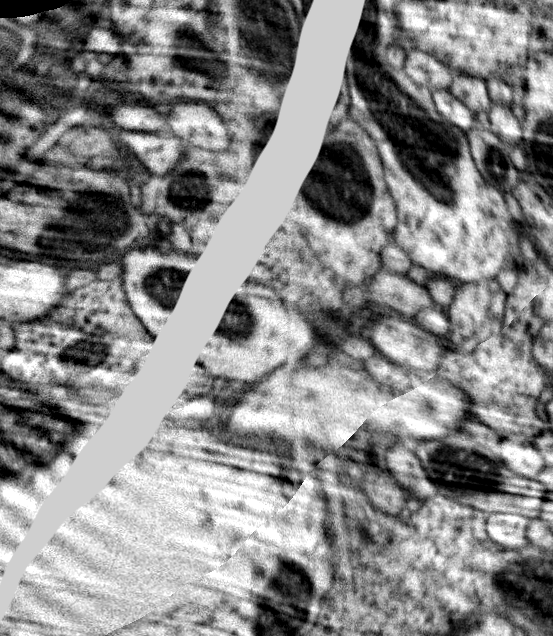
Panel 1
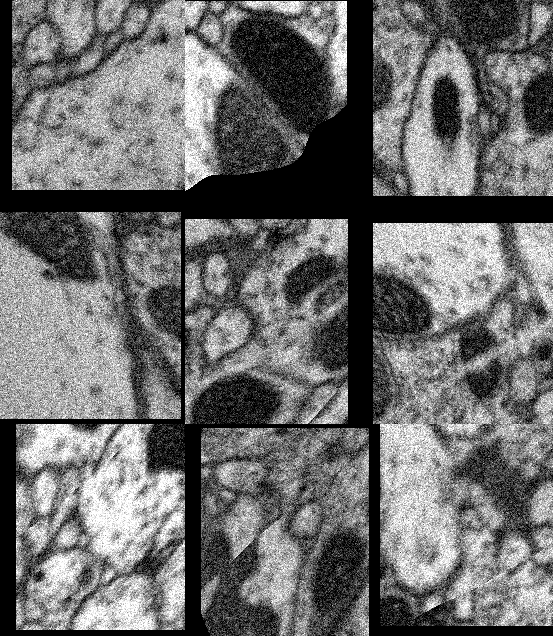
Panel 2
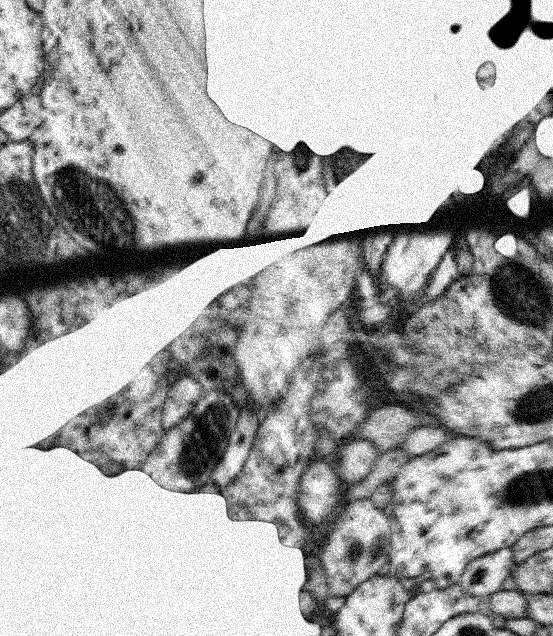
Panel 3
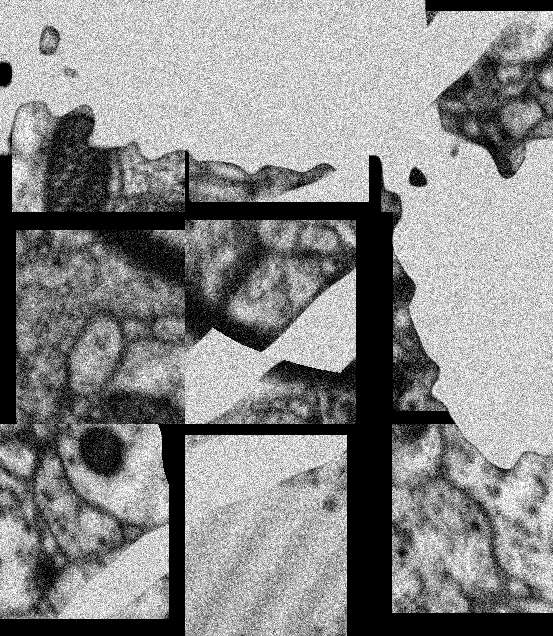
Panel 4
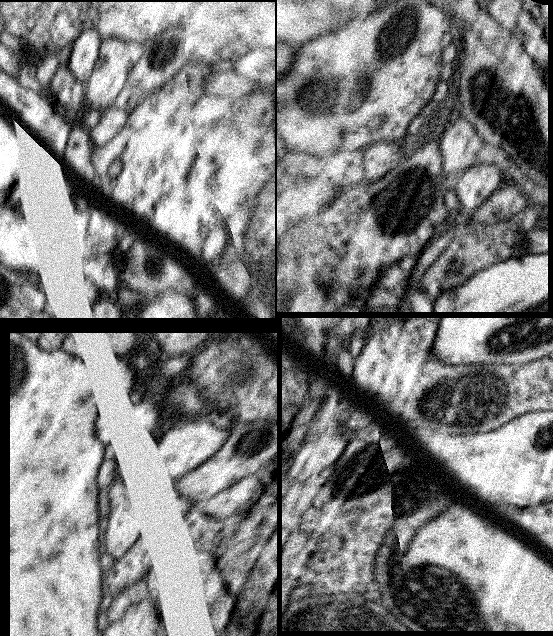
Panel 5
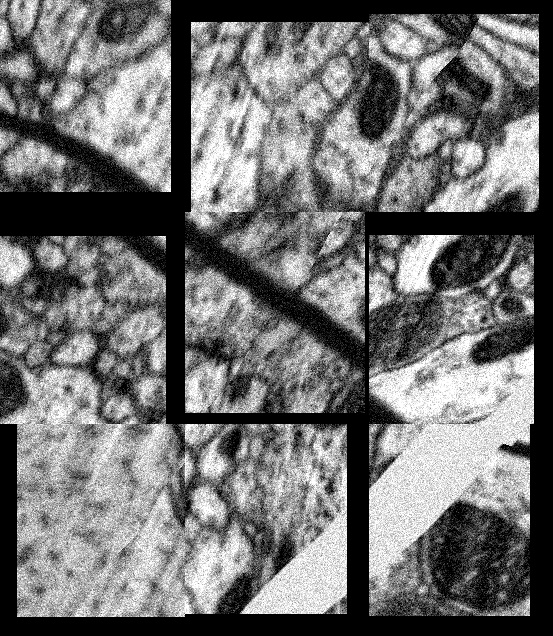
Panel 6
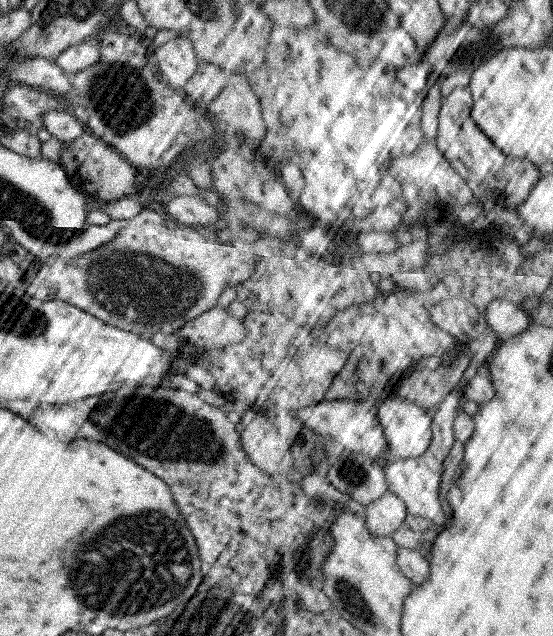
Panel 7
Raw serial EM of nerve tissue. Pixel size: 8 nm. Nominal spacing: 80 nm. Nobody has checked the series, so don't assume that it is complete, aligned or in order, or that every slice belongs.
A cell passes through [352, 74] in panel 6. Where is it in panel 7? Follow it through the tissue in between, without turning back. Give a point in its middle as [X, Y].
[177, 60]

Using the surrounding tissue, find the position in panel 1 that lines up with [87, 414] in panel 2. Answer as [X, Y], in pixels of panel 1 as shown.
[212, 519]

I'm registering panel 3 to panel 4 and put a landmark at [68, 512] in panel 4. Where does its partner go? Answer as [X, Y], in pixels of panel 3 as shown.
[436, 607]

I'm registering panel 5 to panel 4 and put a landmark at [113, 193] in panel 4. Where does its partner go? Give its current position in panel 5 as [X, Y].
[378, 592]

